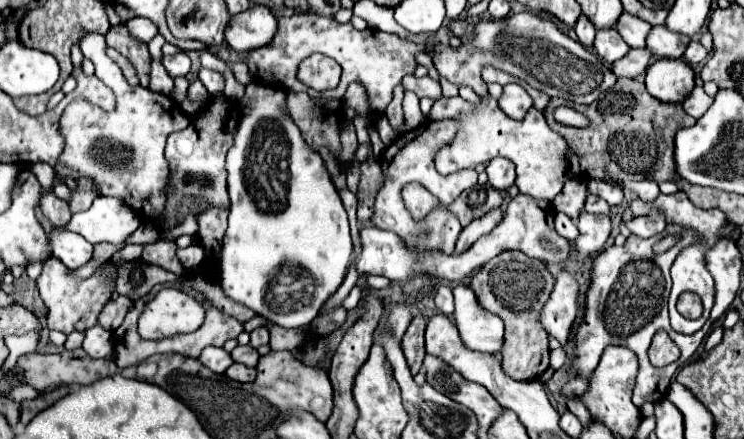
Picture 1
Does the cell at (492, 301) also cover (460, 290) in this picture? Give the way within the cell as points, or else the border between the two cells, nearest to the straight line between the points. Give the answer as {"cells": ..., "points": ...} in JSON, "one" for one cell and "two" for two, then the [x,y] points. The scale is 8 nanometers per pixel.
{"cells":"two","points":[[470,284],[479,303],[487,311],[498,315],[504,321],[504,343],[499,355]]}

